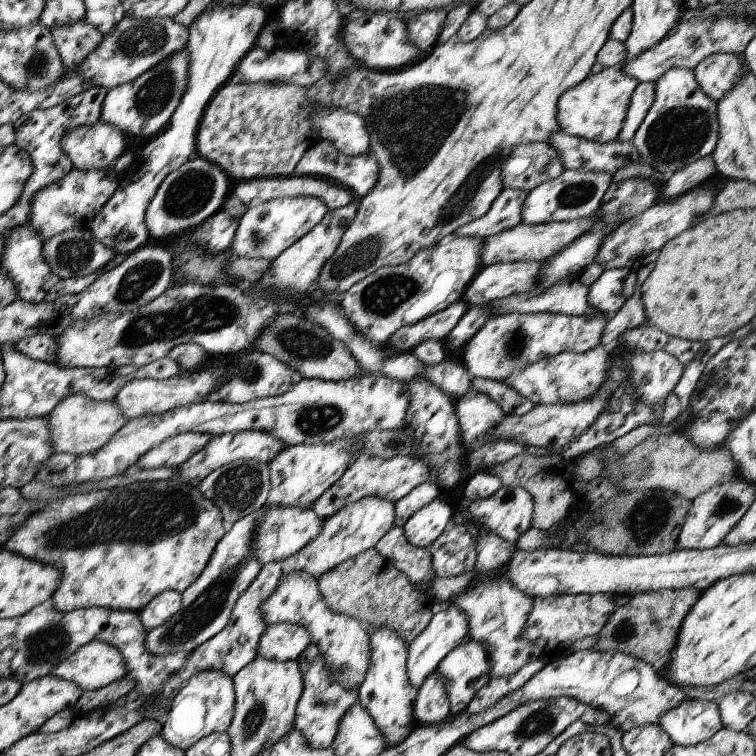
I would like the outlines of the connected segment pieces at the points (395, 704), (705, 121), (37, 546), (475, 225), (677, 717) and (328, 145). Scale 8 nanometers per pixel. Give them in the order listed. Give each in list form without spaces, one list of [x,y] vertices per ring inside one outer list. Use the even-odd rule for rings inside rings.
[[[384,624],[369,630],[371,655],[370,666],[358,691],[358,700],[370,713],[374,724],[382,733],[388,747],[396,746],[412,732],[417,725],[413,706],[417,690],[413,688],[407,673],[407,648],[405,642],[393,629]]]
[[[671,68],[655,83],[654,102],[631,141],[641,160],[668,180],[679,168],[710,155],[716,148],[717,102],[702,92],[693,71],[688,69]]]
[[[180,478],[162,479],[159,481],[126,481],[117,487],[106,490],[93,490],[84,494],[70,494],[56,501],[50,500],[48,503],[39,506],[39,510],[32,513],[32,516],[11,536],[1,550],[8,550],[21,554],[28,559],[39,560],[40,562],[58,567],[63,572],[63,579],[59,583],[56,592],[51,596],[50,602],[55,609],[60,612],[68,612],[74,609],[87,609],[90,607],[109,608],[117,611],[140,612],[155,596],[164,591],[176,591],[183,593],[201,575],[204,567],[208,564],[216,545],[227,533],[221,510],[207,499],[198,486],[184,484]],[[173,492],[178,492],[178,496],[186,496],[186,500],[177,501],[169,497]]]
[[[503,188],[484,216],[461,226],[454,235],[487,239],[503,230],[514,228],[520,224],[521,210],[527,194],[520,189]]]
[[[692,699],[661,716],[659,725],[668,733],[674,745],[694,746],[714,736],[722,727],[718,702]]]
[[[326,139],[318,141],[302,155],[302,158],[297,162],[294,175],[326,178],[350,190],[358,200],[367,195],[377,183],[379,164],[372,153],[349,157],[342,154],[332,142]]]

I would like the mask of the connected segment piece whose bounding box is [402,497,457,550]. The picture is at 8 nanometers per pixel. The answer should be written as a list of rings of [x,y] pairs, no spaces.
[[[436,497],[426,506],[419,508],[406,524],[403,524],[405,539],[410,544],[426,550],[456,517],[456,510]]]

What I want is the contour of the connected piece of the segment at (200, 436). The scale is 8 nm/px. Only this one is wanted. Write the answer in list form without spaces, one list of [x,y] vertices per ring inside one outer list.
[[[180,433],[149,448],[135,463],[139,469],[176,468],[198,452],[213,436],[204,433]]]

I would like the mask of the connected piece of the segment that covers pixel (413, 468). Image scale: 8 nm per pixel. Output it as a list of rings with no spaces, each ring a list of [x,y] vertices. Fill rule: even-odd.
[[[361,454],[346,472],[335,482],[321,498],[313,504],[313,511],[321,518],[327,519],[350,503],[358,502],[364,497],[381,497],[395,503],[412,492],[418,485],[431,480],[429,466],[420,459],[407,456],[395,456],[382,460],[369,454]]]

